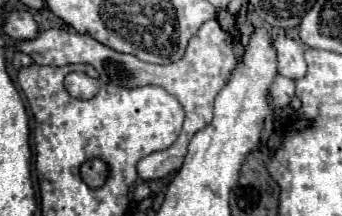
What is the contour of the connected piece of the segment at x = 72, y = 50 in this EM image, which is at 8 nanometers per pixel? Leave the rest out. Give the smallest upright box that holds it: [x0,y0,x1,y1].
[16,20,236,182]

